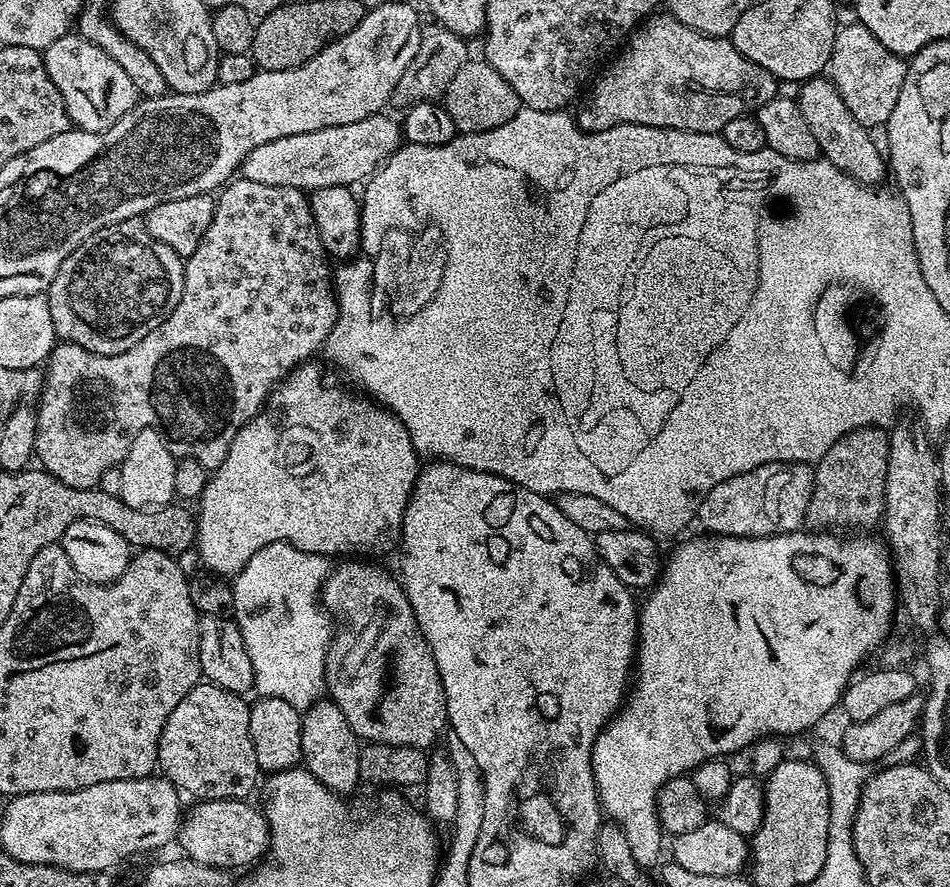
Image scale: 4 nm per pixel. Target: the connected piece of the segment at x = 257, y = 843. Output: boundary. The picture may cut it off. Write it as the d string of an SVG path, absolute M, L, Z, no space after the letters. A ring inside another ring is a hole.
M247 799L201 800L183 813L178 833L178 845L187 859L211 868L251 869L265 857L268 848L268 823L264 813ZM253 863L253 864L252 864ZM252 864L252 865L251 865Z

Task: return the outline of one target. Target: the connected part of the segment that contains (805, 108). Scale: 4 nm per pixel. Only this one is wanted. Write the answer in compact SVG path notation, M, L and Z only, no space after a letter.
M824 74L812 76L808 80L803 81L799 85L800 96L798 95L798 103L802 110L802 118L806 118L806 126L810 126L810 131L814 133L814 139L817 140L820 147L820 156L828 160L834 166L838 166L838 170L842 170L844 175L853 176L860 184L869 186L880 186L890 172L889 165L886 163L885 153L876 145L876 140L869 129L862 126L862 122L858 122L858 118L854 118L854 114L850 114L850 110L846 110L846 102L842 102L842 94L838 94L838 90L834 86L834 82Z

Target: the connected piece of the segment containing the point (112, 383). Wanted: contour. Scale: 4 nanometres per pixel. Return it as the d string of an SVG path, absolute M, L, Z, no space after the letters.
M243 178L233 179L223 185L216 200L214 218L210 226L206 226L206 234L202 242L198 242L198 250L194 250L194 254L190 254L184 260L182 298L178 306L174 306L172 313L158 326L154 326L154 330L150 330L150 334L146 334L142 342L134 342L134 346L130 346L130 350L122 354L103 356L82 350L76 352L76 356L72 356L72 372L68 372L68 396L72 396L72 404L68 404L68 436L60 432L60 440L52 444L52 448L60 448L60 452L52 452L52 468L48 471L49 474L58 478L60 482L66 482L66 486L95 488L99 485L100 476L124 461L130 450L130 442L134 442L134 438L143 428L159 428L173 456L192 458L207 470L215 470L226 458L230 442L234 442L238 430L246 426L246 422L253 420L260 409L268 403L272 389L288 373L305 363L311 357L308 356L311 352L319 353L328 341L330 330L334 330L334 322L340 317L340 307L336 301L332 272L328 269L328 263L330 257L319 240L312 205L309 197L301 189L290 186L262 186L262 182L250 182Z

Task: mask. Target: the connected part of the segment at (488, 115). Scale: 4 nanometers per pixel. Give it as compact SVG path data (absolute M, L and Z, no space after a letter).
M470 58L462 66L462 70L454 74L450 86L446 86L442 103L450 118L454 118L454 126L460 134L494 130L494 126L502 126L502 122L510 122L510 118L514 118L514 114L518 114L522 107L518 94L514 94L514 86L510 86L510 82L506 82L506 78L502 78L502 74L498 74L498 70L494 70L494 66L490 66L483 58L477 58L477 60Z

